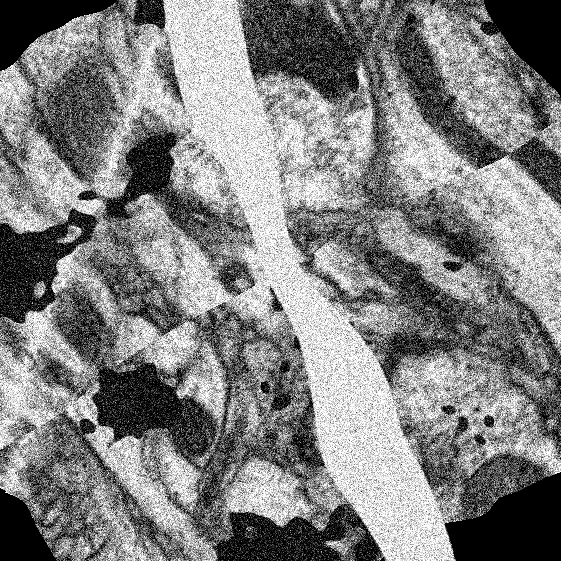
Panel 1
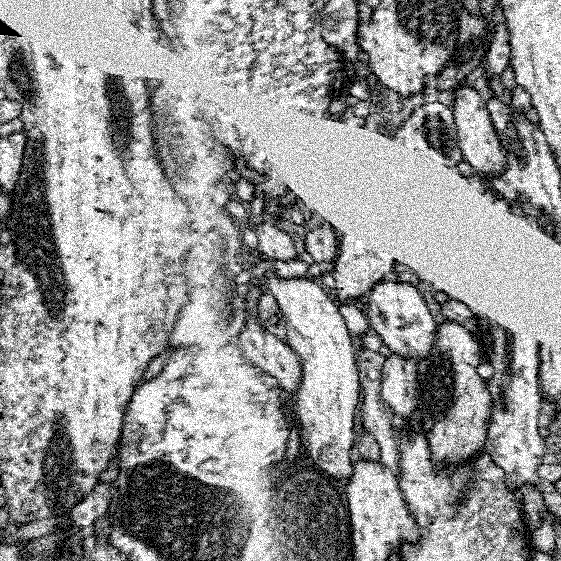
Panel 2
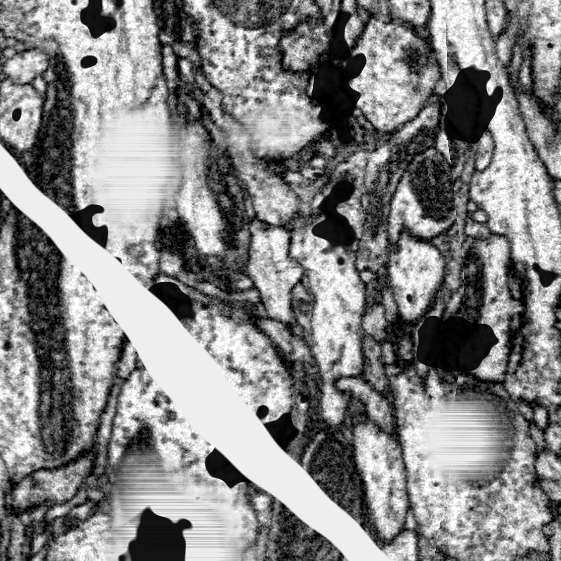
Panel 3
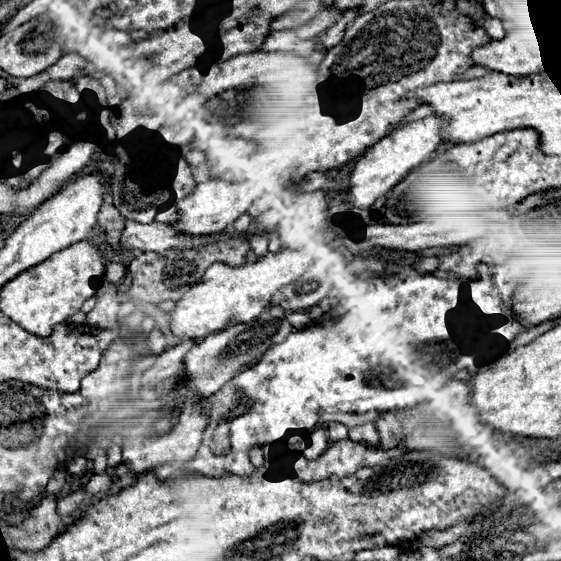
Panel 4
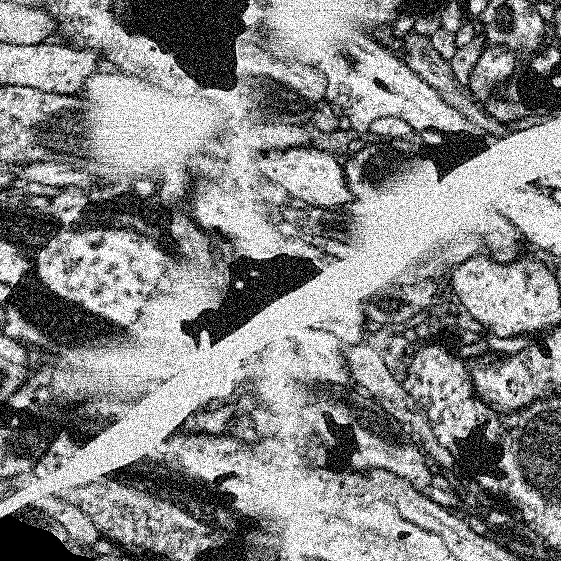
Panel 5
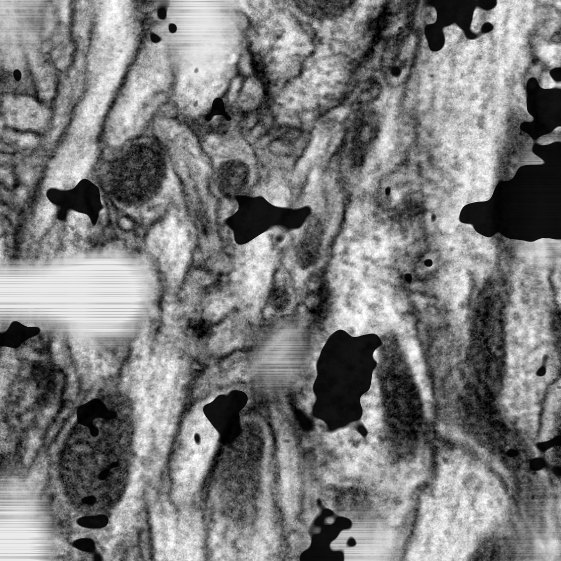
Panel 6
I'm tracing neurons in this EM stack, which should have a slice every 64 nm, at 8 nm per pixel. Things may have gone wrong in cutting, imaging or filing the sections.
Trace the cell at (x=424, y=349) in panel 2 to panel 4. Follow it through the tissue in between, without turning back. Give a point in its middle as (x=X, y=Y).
(x=212, y=207)

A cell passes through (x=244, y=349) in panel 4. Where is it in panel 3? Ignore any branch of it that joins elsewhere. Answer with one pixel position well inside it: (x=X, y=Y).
(x=275, y=273)

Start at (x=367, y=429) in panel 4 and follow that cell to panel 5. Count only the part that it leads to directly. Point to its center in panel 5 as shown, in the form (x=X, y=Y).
(x=203, y=420)

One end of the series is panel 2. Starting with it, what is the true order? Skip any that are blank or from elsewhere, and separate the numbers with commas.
2, 1, 3, 5, 6, 4

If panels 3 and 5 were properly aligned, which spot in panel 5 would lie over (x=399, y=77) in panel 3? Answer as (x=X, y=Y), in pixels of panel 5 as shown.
(x=509, y=272)

